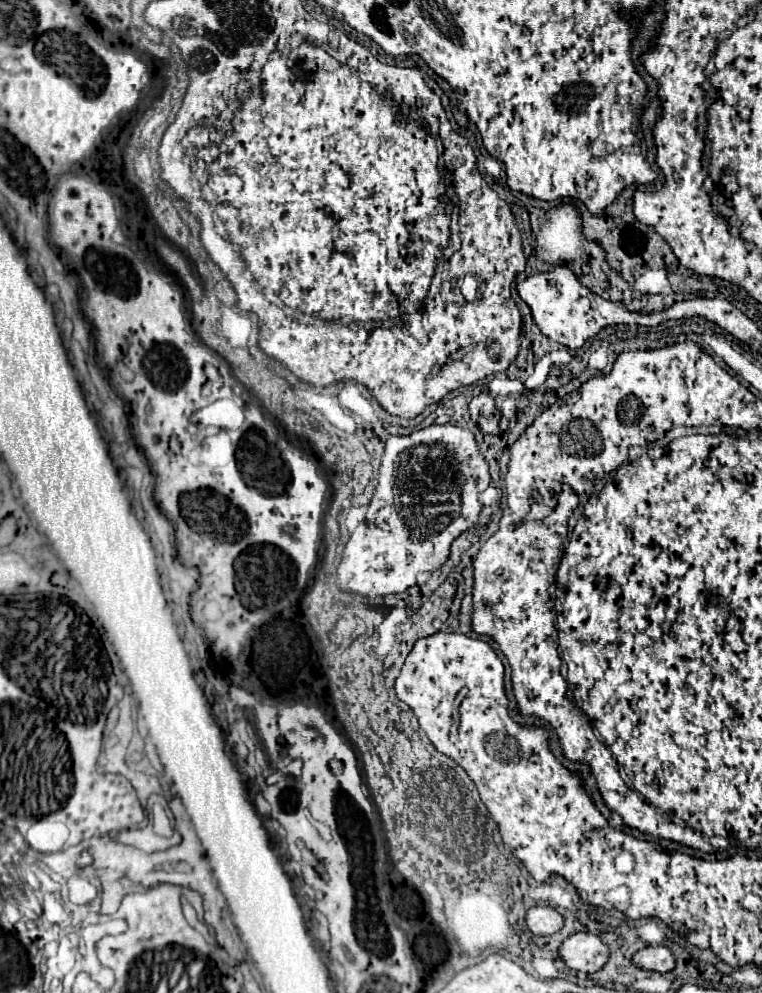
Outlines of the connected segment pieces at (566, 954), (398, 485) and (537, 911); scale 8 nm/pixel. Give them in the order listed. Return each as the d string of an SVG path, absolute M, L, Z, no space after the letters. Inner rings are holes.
M577 932L569 936L561 944L559 954L569 968L585 974L601 970L609 960L607 944L603 944L599 936L589 932Z
M443 424L417 430L409 436L389 436L379 470L379 486L367 508L365 524L359 524L351 534L337 568L339 588L359 596L397 594L411 588L419 572L433 572L443 566L449 558L451 542L477 522L481 512L479 496L489 482L489 466L467 428Z
M535 906L527 912L527 926L533 934L547 936L563 928L563 916L551 906Z

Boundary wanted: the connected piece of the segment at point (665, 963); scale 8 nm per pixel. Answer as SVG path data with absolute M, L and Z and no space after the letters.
M645 946L633 956L633 964L643 970L671 972L675 968L675 956L667 946Z

